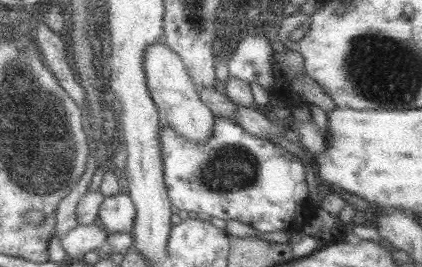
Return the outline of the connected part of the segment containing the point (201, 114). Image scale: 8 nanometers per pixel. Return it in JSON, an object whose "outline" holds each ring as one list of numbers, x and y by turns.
{"outline":[[166,42,149,45,145,55,145,72,148,75,152,97,167,123,178,130,178,133,198,143,212,136,217,114,201,98,200,91,191,78,184,59,176,50,173,50]]}

